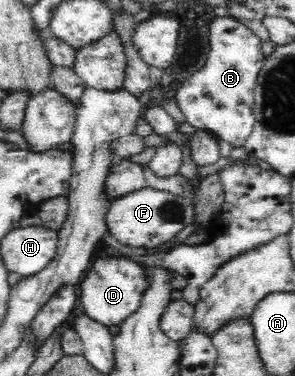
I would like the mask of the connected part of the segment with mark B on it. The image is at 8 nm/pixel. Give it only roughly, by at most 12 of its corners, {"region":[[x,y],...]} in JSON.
{"region":[[233,16],[209,24],[205,66],[177,86],[191,126],[244,146],[263,42]]}

